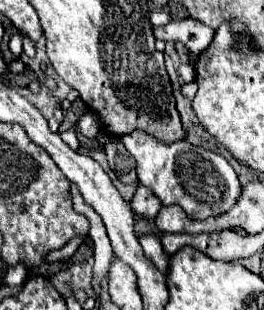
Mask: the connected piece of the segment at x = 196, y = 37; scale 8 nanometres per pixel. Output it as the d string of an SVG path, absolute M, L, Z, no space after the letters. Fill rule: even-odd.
M183 18L183 20L173 20L163 28L155 28L155 38L165 40L165 42L181 42L189 52L195 56L201 54L213 40L213 30L205 26L203 22L197 22L195 18Z

